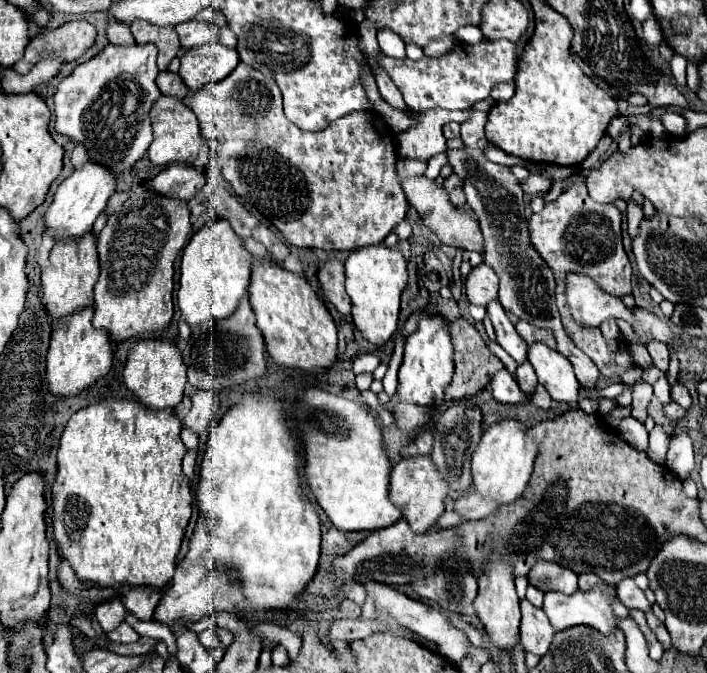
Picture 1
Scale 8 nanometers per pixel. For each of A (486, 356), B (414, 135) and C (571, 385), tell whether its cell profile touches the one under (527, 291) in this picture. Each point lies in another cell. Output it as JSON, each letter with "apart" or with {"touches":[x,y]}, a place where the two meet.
{"A":"apart","B":{"touches":[467,117]},"C":{"touches":[572,365]}}

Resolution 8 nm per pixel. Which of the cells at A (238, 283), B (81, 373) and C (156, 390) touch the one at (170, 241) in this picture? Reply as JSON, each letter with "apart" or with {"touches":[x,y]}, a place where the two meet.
{"A":{"touches":[186,244]},"B":{"touches":[100,328]},"C":{"touches":[144,337]}}

